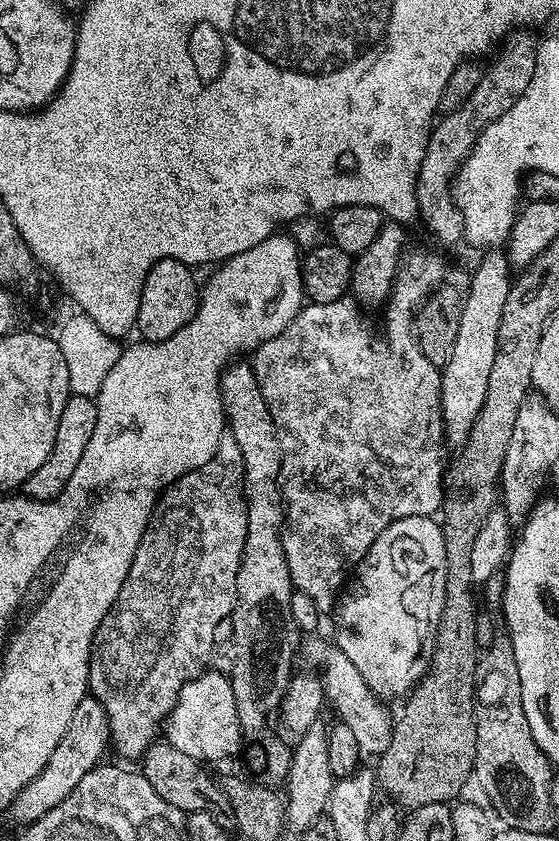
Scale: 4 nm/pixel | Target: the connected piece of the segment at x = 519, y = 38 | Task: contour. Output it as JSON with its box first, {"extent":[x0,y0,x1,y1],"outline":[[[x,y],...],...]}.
{"extent":[415,31,537,199],"outline":[[[529,31],[511,33],[501,47],[500,56],[490,65],[473,88],[470,97],[458,109],[437,121],[429,133],[426,157],[419,168],[415,196],[420,199],[444,199],[452,196],[452,182],[466,157],[472,152],[482,130],[497,121],[525,93],[534,78],[537,65],[537,40]]]}

